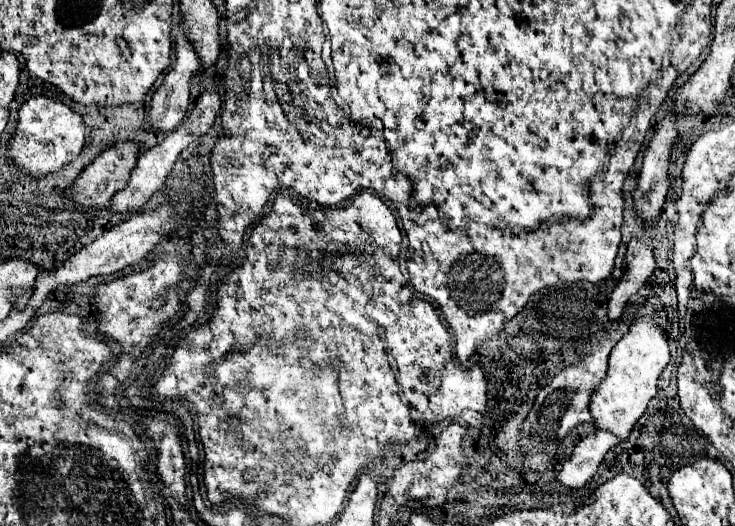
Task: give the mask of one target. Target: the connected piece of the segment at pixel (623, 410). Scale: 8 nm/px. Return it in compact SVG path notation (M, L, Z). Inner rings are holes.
M638 314L628 334L612 348L606 378L596 386L590 402L590 412L598 428L610 430L618 438L626 438L636 420L646 412L648 402L658 392L658 378L670 360L670 348L664 328L658 326L654 314Z

